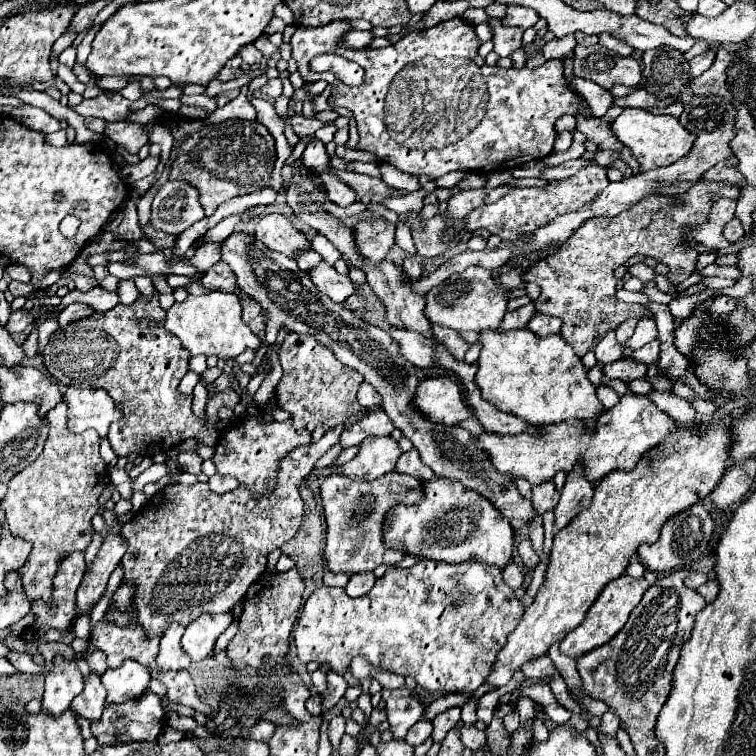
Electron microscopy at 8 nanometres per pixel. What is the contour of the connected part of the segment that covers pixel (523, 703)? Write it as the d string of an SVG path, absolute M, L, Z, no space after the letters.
M519 699L517 701L517 711L519 711L519 715L521 715L521 721L527 721L529 717L535 717L535 711L537 711L537 703L535 701L531 701L531 699Z

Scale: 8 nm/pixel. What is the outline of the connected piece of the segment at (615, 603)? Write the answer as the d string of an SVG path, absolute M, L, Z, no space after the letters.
M627 574L609 582L598 596L597 601L589 607L585 621L581 625L577 625L573 631L569 631L565 635L565 639L559 643L561 653L577 659L577 657L609 643L623 629L625 621L629 619L629 613L639 605L647 587L649 587L649 583L644 577L635 579Z

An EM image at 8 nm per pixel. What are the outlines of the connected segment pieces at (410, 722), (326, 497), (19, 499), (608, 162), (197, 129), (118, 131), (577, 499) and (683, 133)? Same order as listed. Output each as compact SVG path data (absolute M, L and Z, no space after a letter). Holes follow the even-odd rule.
M403 685L397 691L391 691L389 699L385 701L385 711L391 723L393 739L403 739L407 731L421 719L423 707L419 699Z
M391 471L373 481L351 479L341 473L333 473L321 483L321 499L327 521L327 547L329 547L328 569L333 573L365 573L377 565L399 563L405 557L403 549L389 549L383 541L383 521L391 507L399 503L419 503L425 497L421 479Z
M65 399L47 413L47 419L51 431L41 455L9 481L9 491L3 499L3 511L11 535L31 543L31 553L25 565L17 569L23 593L31 603L49 603L61 555L85 551L91 543L91 519L99 513L99 497L109 485L109 471L99 455L99 435L93 431L81 435L69 431Z
M599 150L594 156L596 163L605 169L609 169L615 159L617 159L617 153L609 150Z
M167 111L161 113L157 121L169 127L175 137L175 145L181 145L171 167L171 179L185 179L199 189L205 215L213 215L221 203L237 195L253 193L269 183L277 161L275 139L259 121L227 119L215 125L201 125L199 119L183 119L169 115ZM185 135L187 141L183 141Z
M119 121L119 123L107 123L105 135L121 147L125 147L129 153L137 153L147 141L147 129L141 123L131 123L131 121Z
M577 463L567 475L565 487L561 489L561 499L555 507L555 533L561 531L577 513L591 505L593 491L593 483L585 479L585 467Z
M625 107L623 113L611 123L611 129L619 137L619 141L631 149L635 159L641 163L643 171L675 163L681 155L685 155L691 149L695 141L695 137L679 123L679 119L671 115L655 115L647 109L635 107Z

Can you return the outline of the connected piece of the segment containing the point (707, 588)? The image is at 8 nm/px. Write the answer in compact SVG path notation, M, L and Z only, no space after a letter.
M717 579L707 581L705 585L697 587L697 593L701 593L701 595L705 597L705 601L707 601L707 603L711 603L711 601L717 597L717 591L719 591L719 583L717 583Z

